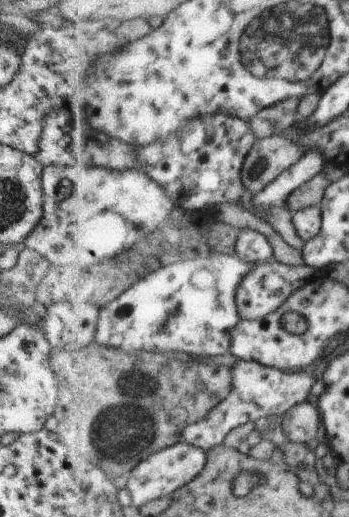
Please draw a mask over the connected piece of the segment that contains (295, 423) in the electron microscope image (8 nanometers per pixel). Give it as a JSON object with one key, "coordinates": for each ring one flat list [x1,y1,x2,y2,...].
{"coordinates":[[306,402,291,409,285,416,285,432,292,442,310,443,325,438,324,414,320,407]]}

